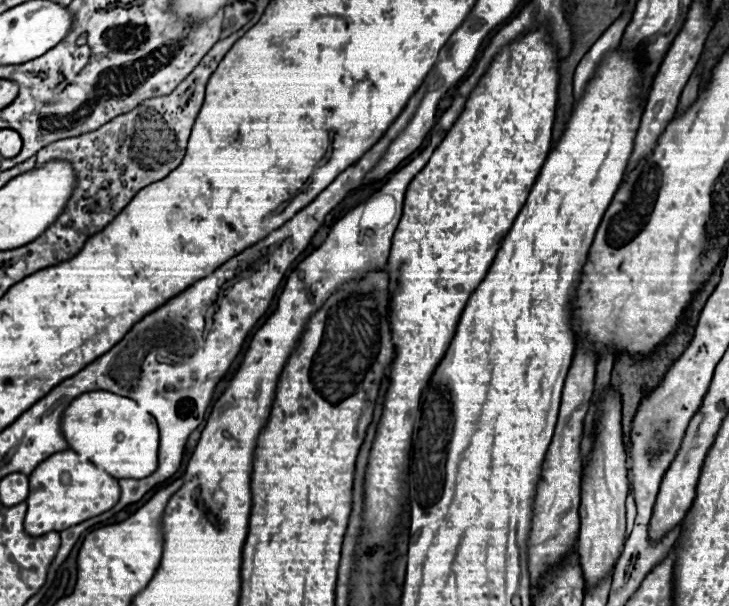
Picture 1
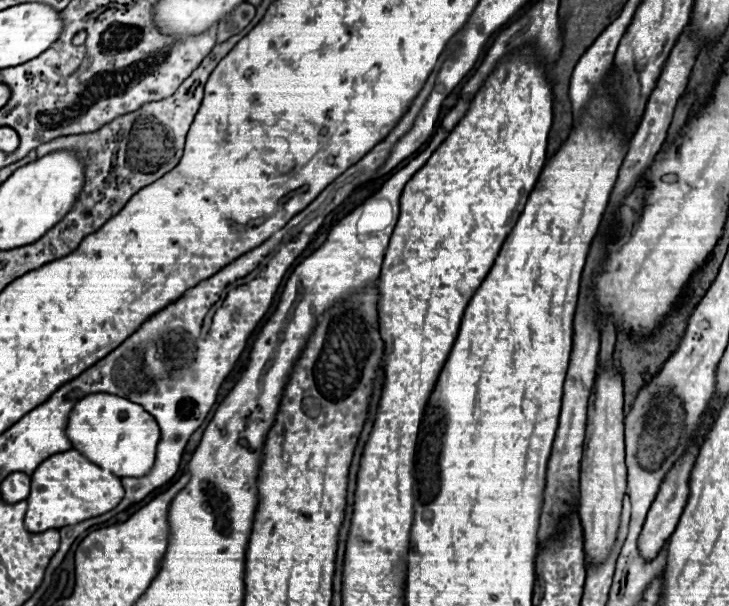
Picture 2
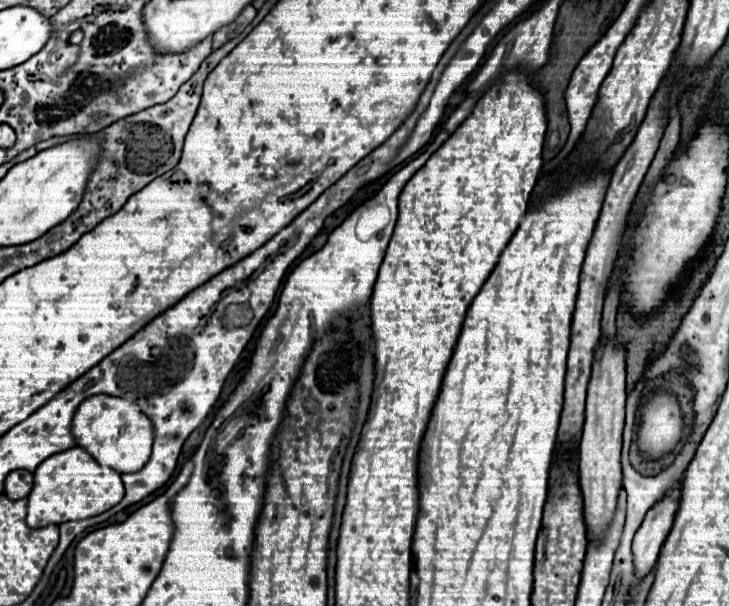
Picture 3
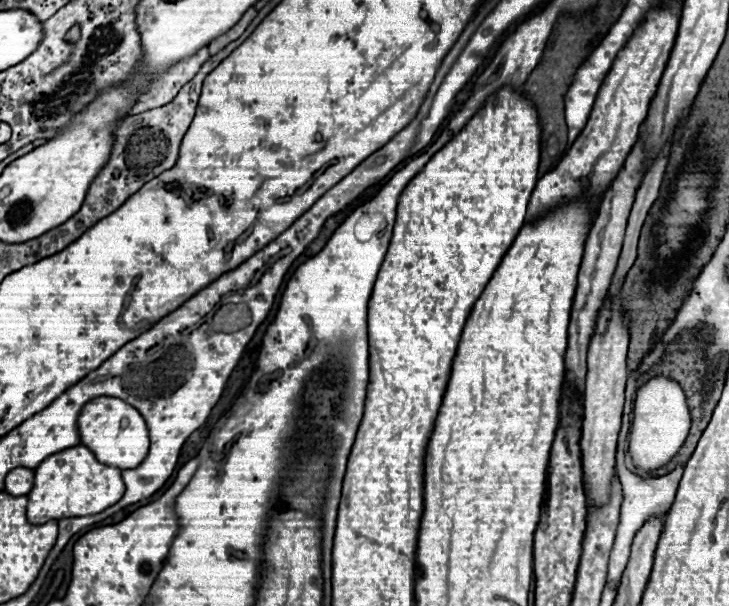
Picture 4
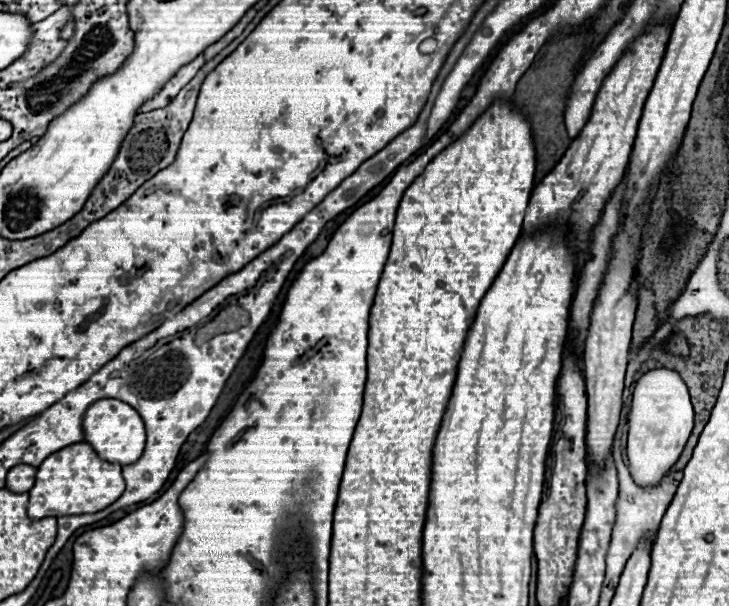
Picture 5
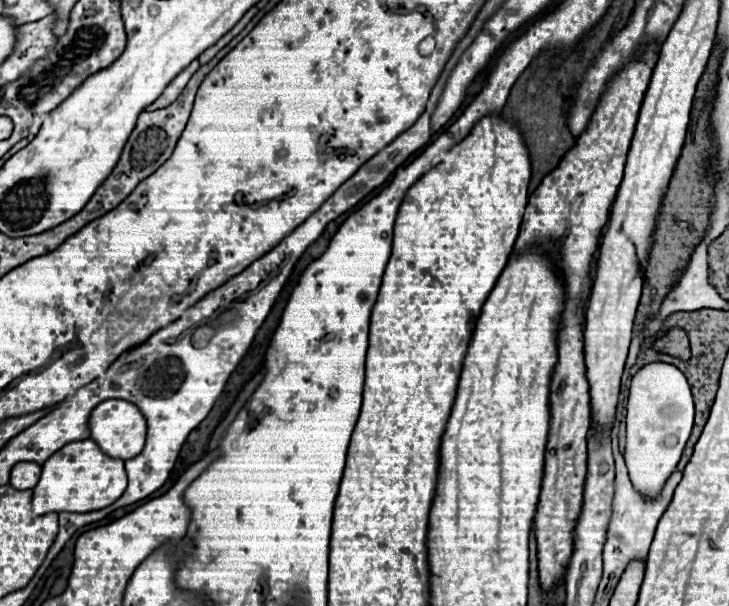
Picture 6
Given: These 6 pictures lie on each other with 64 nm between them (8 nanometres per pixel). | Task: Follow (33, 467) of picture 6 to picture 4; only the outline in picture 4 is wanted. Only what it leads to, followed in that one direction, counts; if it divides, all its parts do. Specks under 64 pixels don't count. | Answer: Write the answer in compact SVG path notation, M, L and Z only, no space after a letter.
M14 468L6 476L6 492L12 492L12 496L24 496L32 490L32 476L34 470L30 468Z

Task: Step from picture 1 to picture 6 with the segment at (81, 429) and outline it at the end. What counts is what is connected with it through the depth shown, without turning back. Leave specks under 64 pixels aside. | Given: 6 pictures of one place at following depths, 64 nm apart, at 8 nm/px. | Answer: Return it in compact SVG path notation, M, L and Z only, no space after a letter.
M104 400L98 404L90 416L90 438L94 438L108 456L120 456L122 460L134 458L144 448L146 438L146 418L144 414L128 400Z

